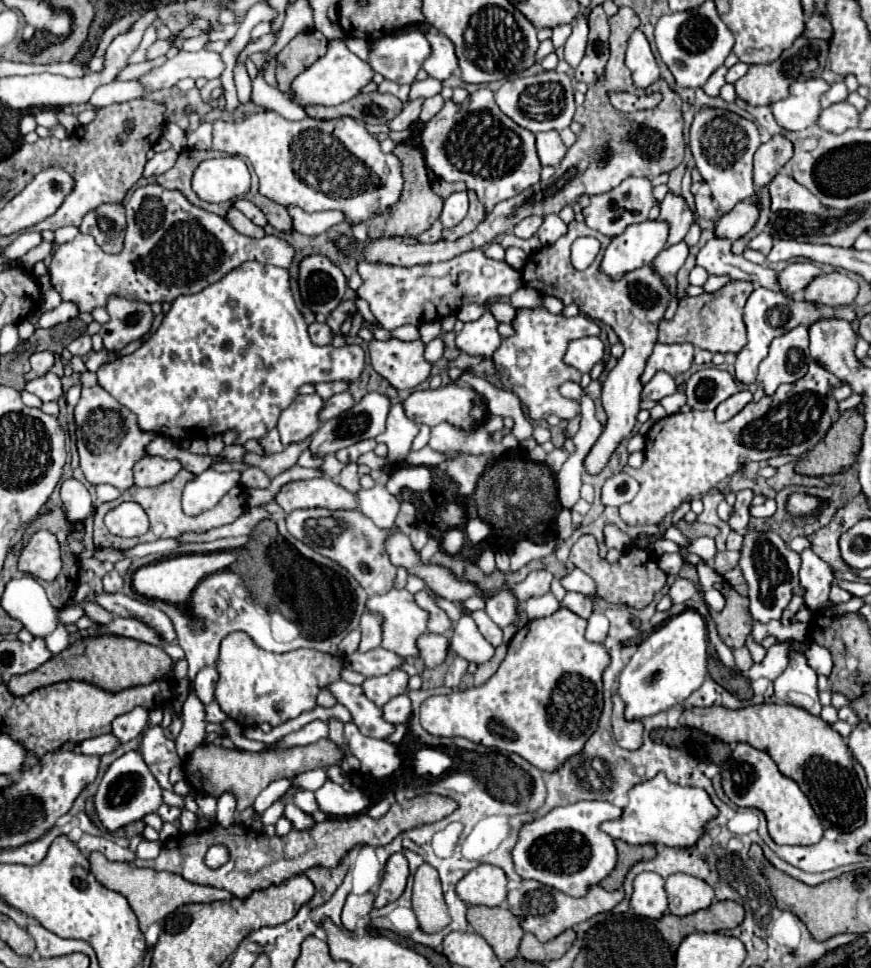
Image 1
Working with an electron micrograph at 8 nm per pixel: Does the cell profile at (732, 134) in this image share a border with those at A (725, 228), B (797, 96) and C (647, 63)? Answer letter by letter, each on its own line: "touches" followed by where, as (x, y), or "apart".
A: touches (732, 206)
B: apart
C: apart

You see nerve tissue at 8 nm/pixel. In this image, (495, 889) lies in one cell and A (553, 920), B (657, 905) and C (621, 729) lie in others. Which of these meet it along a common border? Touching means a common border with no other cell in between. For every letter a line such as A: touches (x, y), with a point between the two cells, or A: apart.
A: touches (506, 895)
B: apart
C: apart

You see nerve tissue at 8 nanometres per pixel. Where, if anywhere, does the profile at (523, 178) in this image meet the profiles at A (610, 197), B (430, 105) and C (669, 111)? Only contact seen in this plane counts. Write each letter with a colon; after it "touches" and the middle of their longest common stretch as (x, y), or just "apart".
A: apart
B: touches (437, 111)
C: touches (513, 197)

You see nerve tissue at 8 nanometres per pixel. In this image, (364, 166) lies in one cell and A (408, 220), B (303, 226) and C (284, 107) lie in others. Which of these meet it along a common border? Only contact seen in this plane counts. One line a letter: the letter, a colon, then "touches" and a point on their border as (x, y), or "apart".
A: touches (402, 188)
B: touches (317, 211)
C: touches (282, 115)

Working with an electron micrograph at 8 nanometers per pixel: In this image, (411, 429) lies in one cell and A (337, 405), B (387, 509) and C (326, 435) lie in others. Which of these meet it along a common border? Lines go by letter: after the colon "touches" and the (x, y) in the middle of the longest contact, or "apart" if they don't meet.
A: apart
B: apart
C: touches (385, 422)

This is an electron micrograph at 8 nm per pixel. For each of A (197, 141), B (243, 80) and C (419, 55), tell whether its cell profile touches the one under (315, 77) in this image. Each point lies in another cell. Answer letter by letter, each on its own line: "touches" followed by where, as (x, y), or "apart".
A: apart
B: apart
C: touches (370, 64)

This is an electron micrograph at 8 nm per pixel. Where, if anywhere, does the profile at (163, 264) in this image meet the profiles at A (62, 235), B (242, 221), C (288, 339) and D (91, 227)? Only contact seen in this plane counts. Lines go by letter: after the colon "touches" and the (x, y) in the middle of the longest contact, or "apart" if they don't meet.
A: touches (70, 240)
B: touches (240, 232)
C: touches (227, 273)
D: touches (123, 239)

